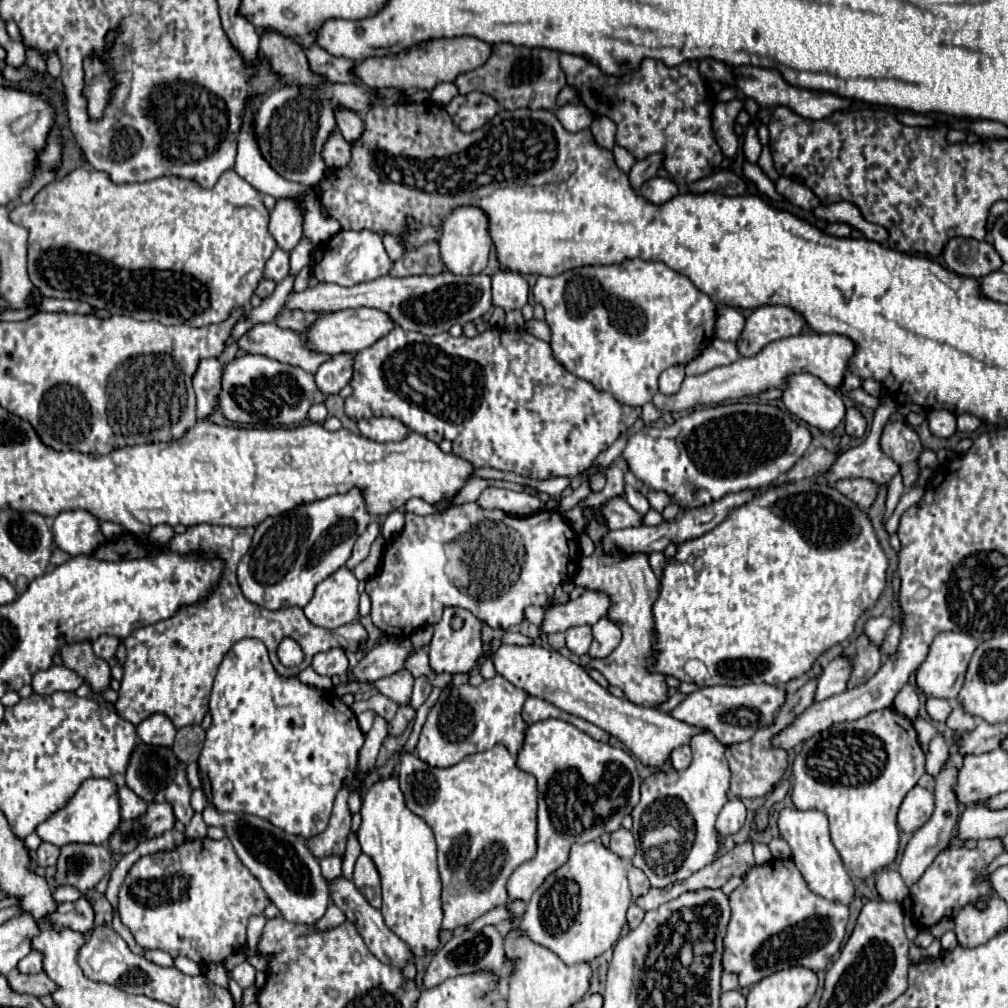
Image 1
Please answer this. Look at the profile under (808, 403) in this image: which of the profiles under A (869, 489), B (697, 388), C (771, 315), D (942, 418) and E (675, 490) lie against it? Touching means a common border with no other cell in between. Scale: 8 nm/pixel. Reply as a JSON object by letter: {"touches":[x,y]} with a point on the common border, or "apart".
{"A":"apart","B":{"touches":[811,375]},"C":"apart","D":"apart","E":{"touches":[794,416]}}

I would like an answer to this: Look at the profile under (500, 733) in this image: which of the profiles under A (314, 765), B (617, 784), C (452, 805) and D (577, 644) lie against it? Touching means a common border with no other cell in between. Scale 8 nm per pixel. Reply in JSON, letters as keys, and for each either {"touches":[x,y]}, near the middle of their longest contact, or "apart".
{"A":"apart","B":{"touches":[524,740]},"C":{"touches":[465,756]},"D":"apart"}

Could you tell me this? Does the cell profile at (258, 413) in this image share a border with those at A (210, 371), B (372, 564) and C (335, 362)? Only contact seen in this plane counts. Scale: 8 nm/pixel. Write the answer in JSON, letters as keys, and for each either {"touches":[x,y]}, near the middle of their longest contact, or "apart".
{"A":{"touches":[221,387]},"B":"apart","C":{"touches":[319,387]}}

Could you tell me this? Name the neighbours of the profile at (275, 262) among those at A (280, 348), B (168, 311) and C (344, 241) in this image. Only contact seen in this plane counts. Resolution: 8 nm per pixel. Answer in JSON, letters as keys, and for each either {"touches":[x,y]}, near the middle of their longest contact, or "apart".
{"A":"apart","B":{"touches":[266,261]},"C":"apart"}

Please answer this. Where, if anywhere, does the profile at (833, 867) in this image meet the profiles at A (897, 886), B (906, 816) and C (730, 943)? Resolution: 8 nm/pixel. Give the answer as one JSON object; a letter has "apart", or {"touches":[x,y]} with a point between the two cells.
{"A":"apart","B":"apart","C":{"touches":[813,891]}}

